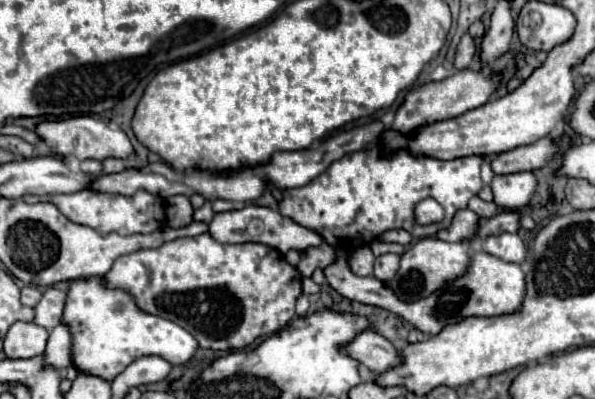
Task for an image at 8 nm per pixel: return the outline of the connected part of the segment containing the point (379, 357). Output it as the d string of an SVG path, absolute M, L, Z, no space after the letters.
M362 331L356 335L356 339L352 339L352 343L348 343L348 347L344 347L344 351L348 351L352 359L374 373L386 371L400 361L396 347L374 331Z

